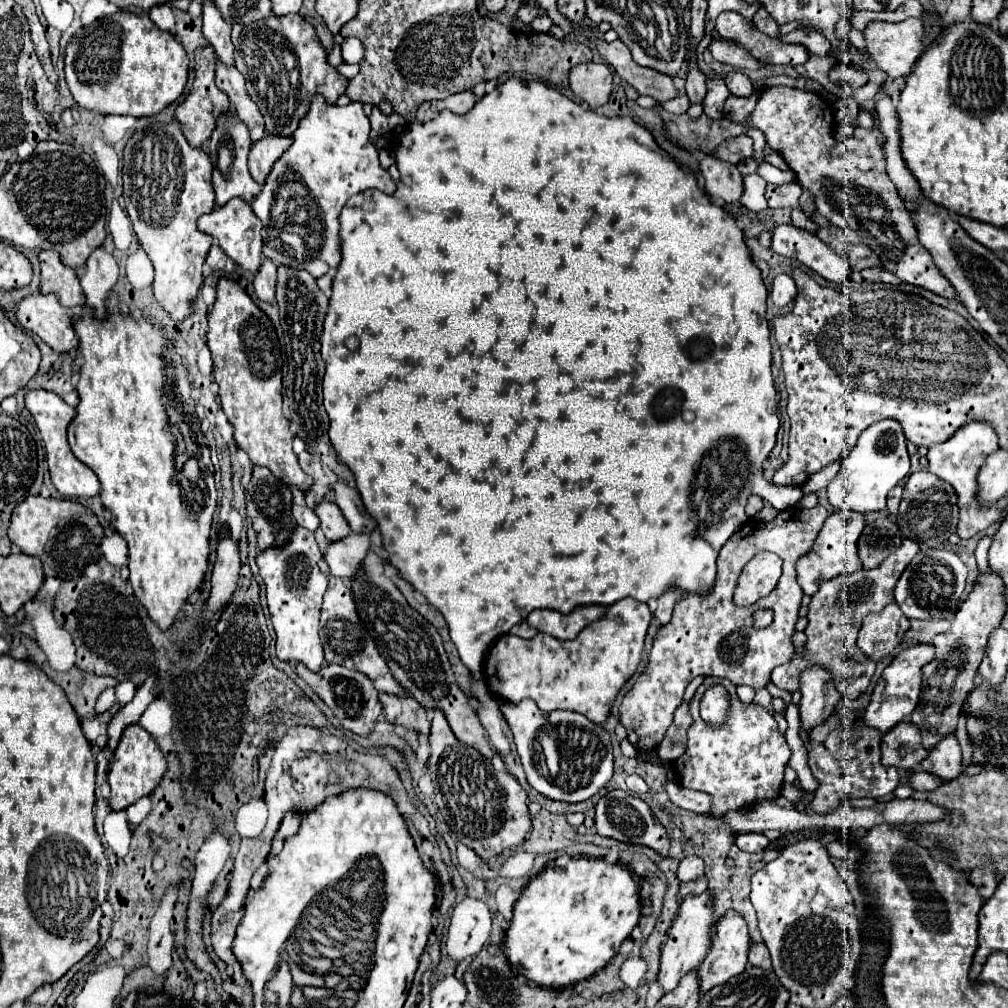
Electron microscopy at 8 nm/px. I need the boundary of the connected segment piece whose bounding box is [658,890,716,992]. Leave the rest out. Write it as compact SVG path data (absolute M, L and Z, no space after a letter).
M704 890L702 894L688 894L678 908L676 920L672 922L672 926L666 934L666 942L664 942L662 954L660 954L658 980L664 986L664 992L674 990L674 986L680 982L680 978L686 972L696 970L702 964L702 960L706 958L706 954L710 950L710 942L712 942L714 932L716 932L714 896L710 894L710 890Z

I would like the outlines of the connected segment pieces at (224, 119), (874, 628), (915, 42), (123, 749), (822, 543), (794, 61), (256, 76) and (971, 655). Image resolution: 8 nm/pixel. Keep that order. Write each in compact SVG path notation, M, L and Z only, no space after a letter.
M234 110L224 112L222 116L218 116L216 128L214 128L212 136L210 136L208 142L206 142L208 156L210 156L212 164L214 164L212 184L214 184L216 204L218 204L218 206L224 206L230 198L236 198L236 196L240 196L242 200L250 202L254 196L260 194L262 186L252 178L252 174L250 174L250 170L248 170L248 162L246 162L246 156L248 156L250 146L252 146L252 140L250 140L248 126L238 118L238 114L236 114Z
M896 602L884 606L882 612L868 614L858 634L858 648L874 662L888 656L904 638L910 620L898 610Z
M908 18L904 22L870 22L864 30L864 40L868 46L868 54L874 60L874 64L884 70L890 78L908 76L916 64L916 60L922 54L922 38L924 38L924 26L920 18Z
M138 724L128 726L114 750L114 762L108 772L108 784L112 790L110 792L112 810L124 810L130 804L138 802L142 796L152 794L160 786L166 770L168 770L168 762L156 740Z
M834 510L830 514L830 518L824 522L822 532L818 534L814 550L810 554L806 554L806 558L800 558L798 566L796 566L798 584L802 586L802 590L806 594L810 594L810 596L816 594L820 582L824 582L824 580L832 580L836 576L862 570L862 562L858 560L858 552L856 552L856 542L858 542L858 536L862 534L862 528L864 528L864 514L860 514L860 512Z
M722 12L716 18L716 30L724 40L732 40L742 46L762 64L774 66L798 66L808 60L808 52L804 46L786 44L778 38L770 38L762 34L750 20L746 20L738 12Z
M300 14L270 16L268 20L258 20L250 26L234 24L232 42L236 48L236 68L246 78L246 90L258 104L270 134L292 136L316 92L324 94L326 102L334 104L348 86L348 78L328 64L316 28Z
M994 570L978 574L972 592L956 612L950 630L932 640L936 648L936 656L922 670L924 674L922 674L920 702L914 714L910 716L910 722L914 722L922 730L922 744L926 746L926 750L934 748L946 734L956 730L964 698L974 688L974 678L984 658L988 634L990 630L994 630L994 626L1002 622L1002 614L1006 610L1002 588L1004 582L1002 578L998 578Z

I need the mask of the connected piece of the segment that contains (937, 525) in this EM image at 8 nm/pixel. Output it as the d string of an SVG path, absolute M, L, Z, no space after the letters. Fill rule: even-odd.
M928 470L912 472L910 478L906 480L904 494L900 500L898 526L906 538L916 540L920 546L940 548L956 532L958 510L960 510L958 508L958 496L948 482L944 482L942 478L934 476Z

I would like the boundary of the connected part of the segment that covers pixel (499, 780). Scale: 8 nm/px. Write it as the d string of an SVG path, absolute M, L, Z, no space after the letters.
M434 710L430 748L428 766L436 792L434 804L454 836L472 848L482 860L496 858L504 850L520 846L530 832L532 822L528 812L530 800L518 780L504 770L496 770L478 750L458 742L440 710Z

